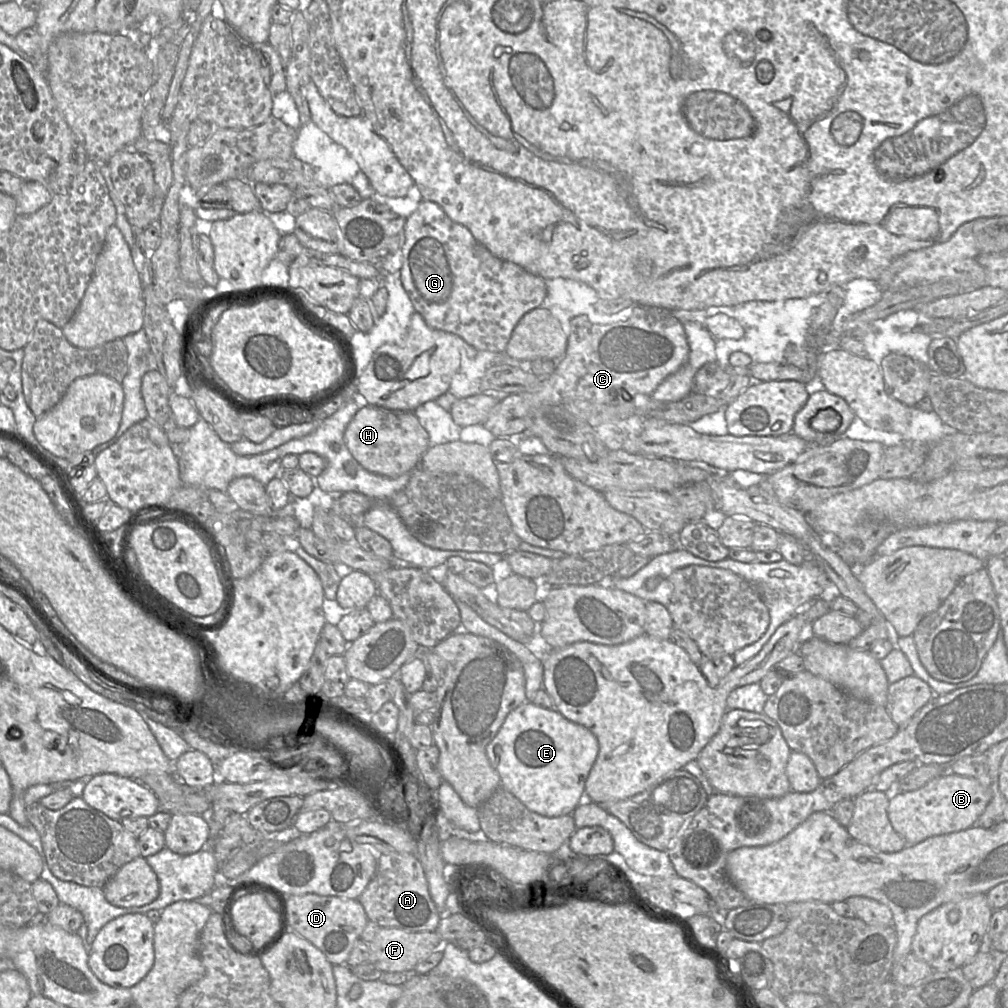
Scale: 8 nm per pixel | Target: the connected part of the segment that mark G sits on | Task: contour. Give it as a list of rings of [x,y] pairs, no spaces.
[[[421,200],[417,209],[411,214],[410,217],[407,218],[404,228],[404,242],[401,248],[401,254],[401,282],[413,304],[415,311],[421,314],[429,327],[456,334],[478,351],[487,350],[498,353],[505,352],[512,332],[518,322],[529,311],[541,307],[547,295],[546,280],[544,278],[534,275],[514,263],[507,262],[493,256],[474,238],[466,227],[452,221],[445,211],[435,202]]]

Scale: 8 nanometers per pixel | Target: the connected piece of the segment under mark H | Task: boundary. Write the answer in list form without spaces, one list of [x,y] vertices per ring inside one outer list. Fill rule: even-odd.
[[[364,402],[346,427],[344,441],[352,456],[363,468],[387,477],[398,477],[419,466],[423,454],[431,446],[427,431],[412,411],[388,409]]]

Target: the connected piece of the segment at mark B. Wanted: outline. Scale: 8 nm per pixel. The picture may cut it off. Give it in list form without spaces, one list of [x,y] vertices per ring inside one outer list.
[[[944,772],[923,787],[900,792],[889,800],[888,818],[894,830],[905,840],[906,846],[916,845],[927,838],[945,835],[974,826],[990,801],[990,792],[975,778]]]

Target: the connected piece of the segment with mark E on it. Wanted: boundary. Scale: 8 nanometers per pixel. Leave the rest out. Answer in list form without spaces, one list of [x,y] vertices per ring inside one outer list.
[[[527,702],[512,711],[506,718],[493,741],[487,746],[487,757],[491,766],[498,772],[501,778],[501,786],[517,797],[530,811],[548,818],[572,815],[574,810],[582,804],[585,798],[585,786],[593,765],[599,753],[599,743],[596,736],[586,727],[573,723],[566,719],[557,710],[548,710]]]

